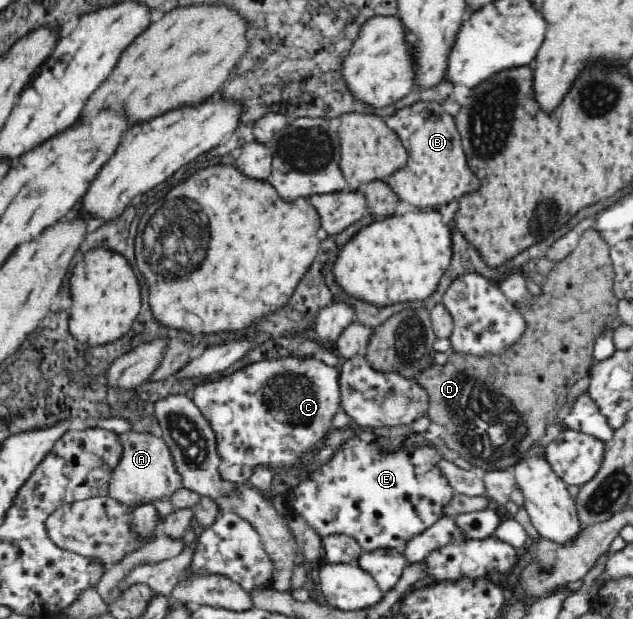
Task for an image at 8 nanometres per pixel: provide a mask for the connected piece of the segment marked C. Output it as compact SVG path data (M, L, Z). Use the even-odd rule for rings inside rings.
M273 355L260 361L253 359L246 366L217 381L206 380L194 384L189 396L214 431L222 478L239 486L249 480L256 464L266 465L275 472L298 466L302 458L312 454L314 444L318 444L334 429L332 420L340 410L338 369L314 356Z

